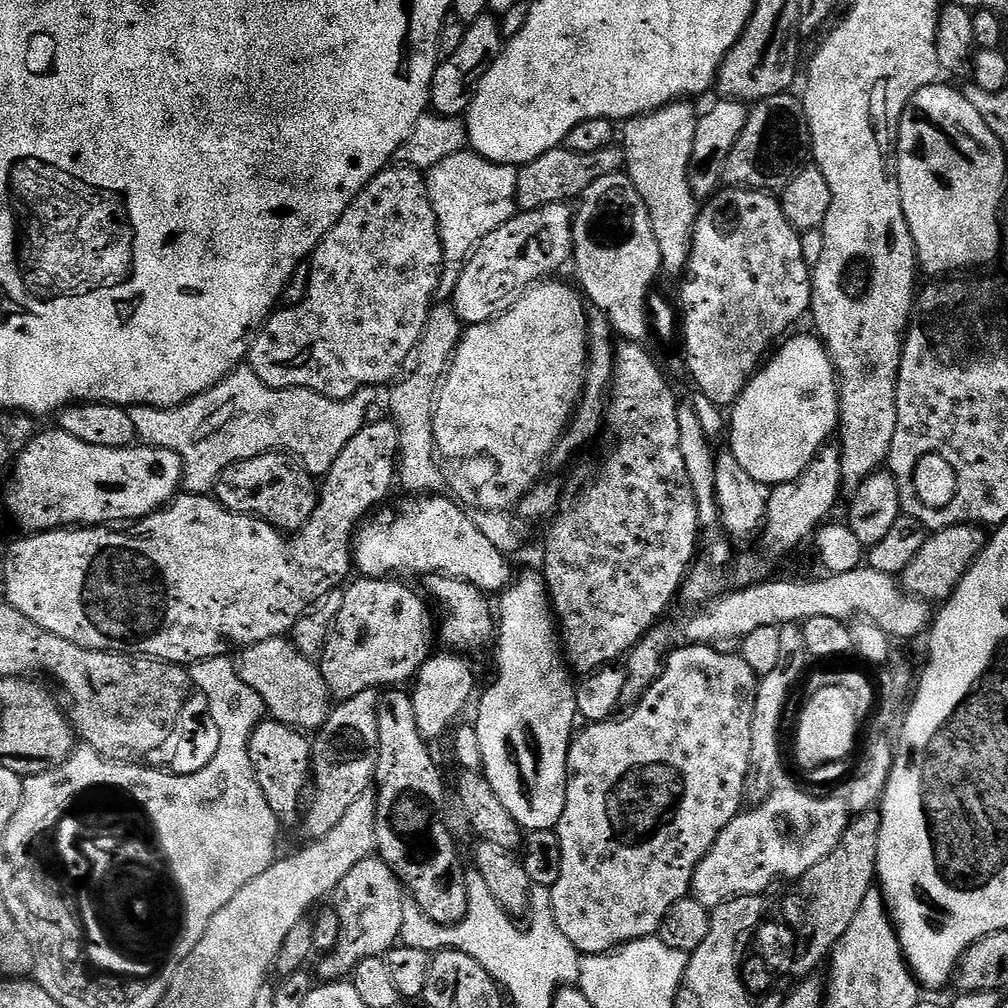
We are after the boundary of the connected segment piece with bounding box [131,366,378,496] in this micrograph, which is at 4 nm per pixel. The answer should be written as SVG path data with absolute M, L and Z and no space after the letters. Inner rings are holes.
M241 366L219 380L213 388L198 394L177 408L150 408L136 406L131 409L137 437L147 447L174 450L184 460L182 488L185 493L202 496L211 493L216 479L232 464L260 456L264 452L278 452L298 458L305 472L313 478L328 475L330 466L342 454L346 442L362 430L369 419L368 411L378 395L377 389L363 388L348 400L331 400L309 388L271 388L259 380L251 368Z

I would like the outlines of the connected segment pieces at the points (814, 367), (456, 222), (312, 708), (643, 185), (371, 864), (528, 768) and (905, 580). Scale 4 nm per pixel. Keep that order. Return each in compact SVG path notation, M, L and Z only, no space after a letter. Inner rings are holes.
M812 334L787 340L749 380L730 412L730 451L765 486L798 479L838 428L838 377L824 341Z
M465 150L450 154L450 158L442 158L438 166L427 169L426 179L430 206L434 206L434 218L438 222L444 251L444 273L440 275L436 294L441 301L448 302L458 286L458 278L468 257L486 238L486 234L494 234L498 226L506 226L506 222L516 216L518 171L511 164L495 164L477 152Z
M279 636L250 645L239 653L238 667L242 682L262 698L271 719L306 734L319 731L328 721L332 702L319 665L301 653L289 639Z
M688 102L668 104L645 116L635 116L622 128L624 168L634 182L646 210L650 214L650 226L654 226L654 238L658 238L658 250L662 254L665 273L683 277L692 249L692 235L698 215L698 201L691 190L690 160L694 154L694 130L698 130L698 112Z
M373 854L358 862L358 866L354 866L354 870L350 870L350 874L346 874L346 878L338 882L330 897L330 903L334 919L340 924L340 929L338 942L332 951L321 959L324 960L320 964L321 981L343 981L349 974L355 972L358 962L366 958L383 956L391 948L397 947L402 930L406 889L379 855Z
M536 571L524 572L519 576L520 573L498 596L498 631L494 636L496 681L485 690L484 697L483 692L479 697L480 709L476 712L474 727L478 734L478 746L482 748L482 775L487 778L493 794L521 829L537 832L555 829L566 806L568 746L574 739L574 729L578 724L576 684L562 651L558 625L543 575Z
M955 524L949 528L935 529L928 540L918 550L914 562L906 566L898 580L904 591L917 596L920 600L943 602L952 597L958 582L968 572L968 567L979 556L986 543L986 532L975 524Z

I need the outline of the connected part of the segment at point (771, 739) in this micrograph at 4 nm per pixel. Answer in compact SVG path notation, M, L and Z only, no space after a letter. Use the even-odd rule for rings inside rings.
M799 623L785 624L780 629L780 647L778 653L778 666L768 672L759 681L756 690L756 705L752 719L752 771L748 773L746 792L753 801L763 801L769 792L773 791L772 775L780 764L780 719L784 716L784 707L788 704L788 695L792 687L800 680L804 667L810 663L806 650L806 638L803 627Z

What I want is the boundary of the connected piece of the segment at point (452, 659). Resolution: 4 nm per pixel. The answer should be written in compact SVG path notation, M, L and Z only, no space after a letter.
M444 654L448 656L429 655L428 661L420 667L410 688L414 702L414 718L418 730L424 740L435 742L448 727L453 727L452 720L459 721L464 707L477 695L476 672L467 664L465 657L460 654Z

